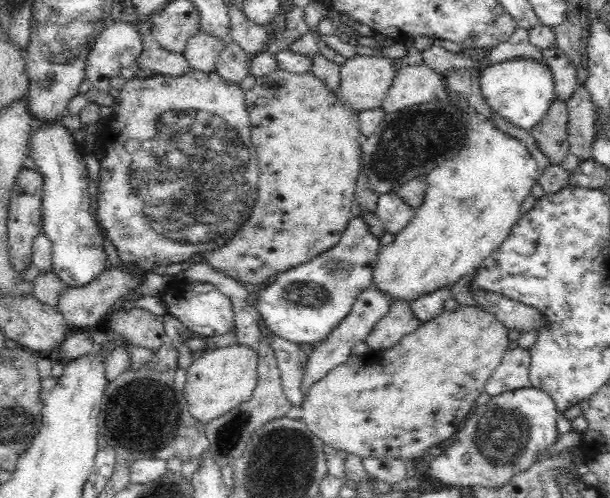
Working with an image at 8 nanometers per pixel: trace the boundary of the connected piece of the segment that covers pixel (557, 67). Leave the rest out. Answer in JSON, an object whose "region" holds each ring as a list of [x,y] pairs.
{"region":[[[557,46],[543,50],[542,55],[544,55],[543,60],[547,64],[548,69],[552,72],[555,101],[567,104],[579,86],[578,82],[576,82],[576,68],[564,54],[564,51]]]}

